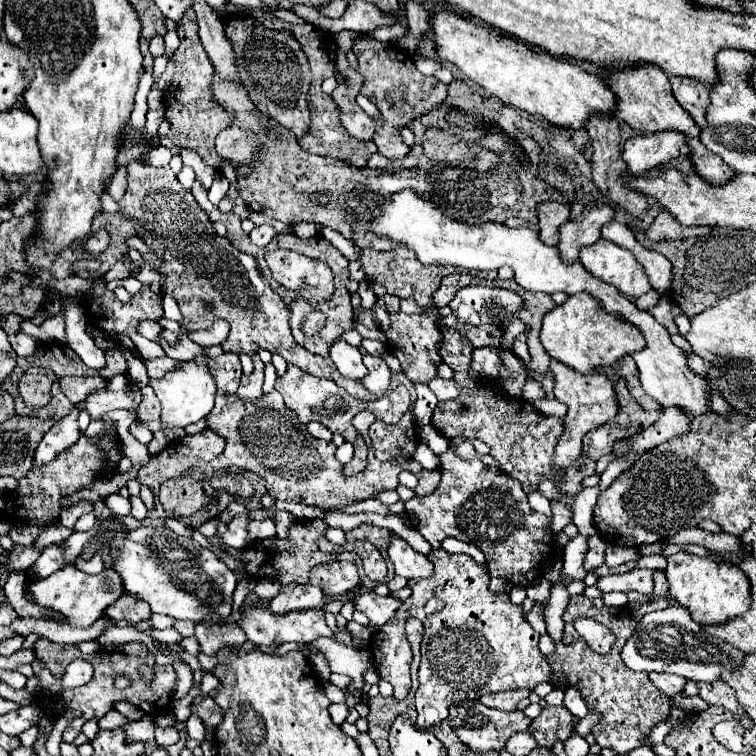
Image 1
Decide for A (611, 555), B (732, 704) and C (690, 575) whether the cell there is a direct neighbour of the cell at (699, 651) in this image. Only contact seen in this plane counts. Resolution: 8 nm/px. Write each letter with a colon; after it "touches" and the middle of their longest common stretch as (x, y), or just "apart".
A: apart
B: touches (708, 681)
C: touches (690, 613)

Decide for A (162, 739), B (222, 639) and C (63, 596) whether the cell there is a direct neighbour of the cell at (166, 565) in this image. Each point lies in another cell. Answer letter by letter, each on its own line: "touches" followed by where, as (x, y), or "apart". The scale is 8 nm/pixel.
A: apart
B: touches (210, 625)
C: touches (119, 574)

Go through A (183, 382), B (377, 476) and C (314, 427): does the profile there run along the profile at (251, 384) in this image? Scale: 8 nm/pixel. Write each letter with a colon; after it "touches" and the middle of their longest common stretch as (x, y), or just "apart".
A: apart
B: touches (246, 401)
C: apart

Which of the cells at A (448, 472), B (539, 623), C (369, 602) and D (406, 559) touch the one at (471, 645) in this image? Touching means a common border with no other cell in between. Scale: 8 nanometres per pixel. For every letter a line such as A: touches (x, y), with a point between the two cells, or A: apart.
A: touches (488, 571)
B: touches (531, 626)
C: touches (387, 620)
D: touches (430, 575)

